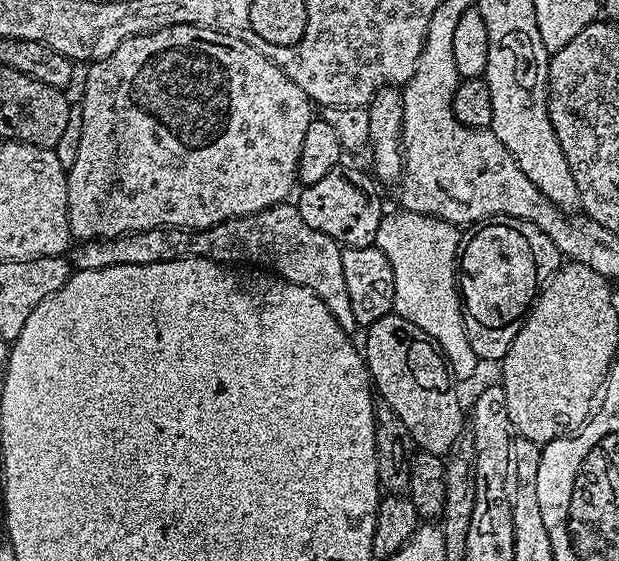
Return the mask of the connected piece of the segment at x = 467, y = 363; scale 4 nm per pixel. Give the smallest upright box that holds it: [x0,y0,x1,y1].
[374,210,480,380]

